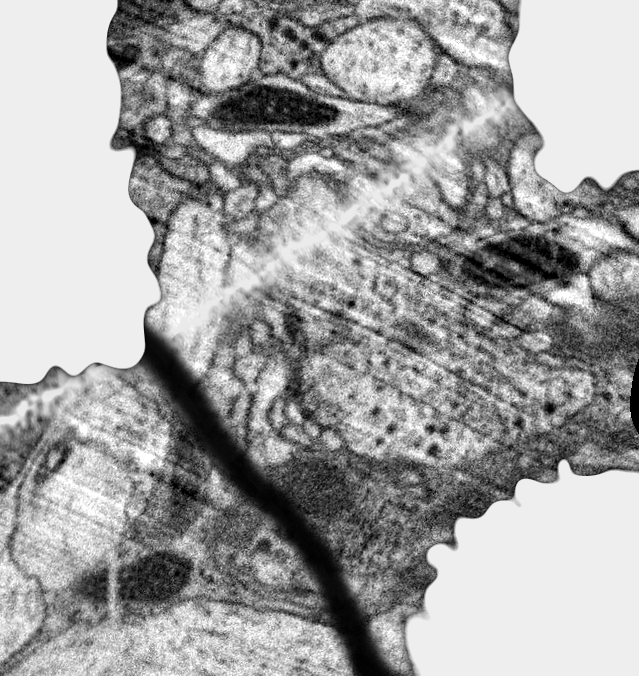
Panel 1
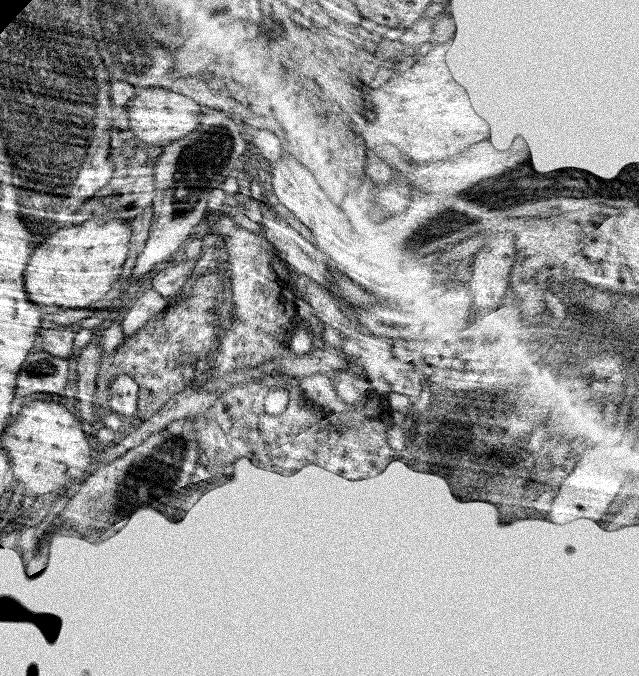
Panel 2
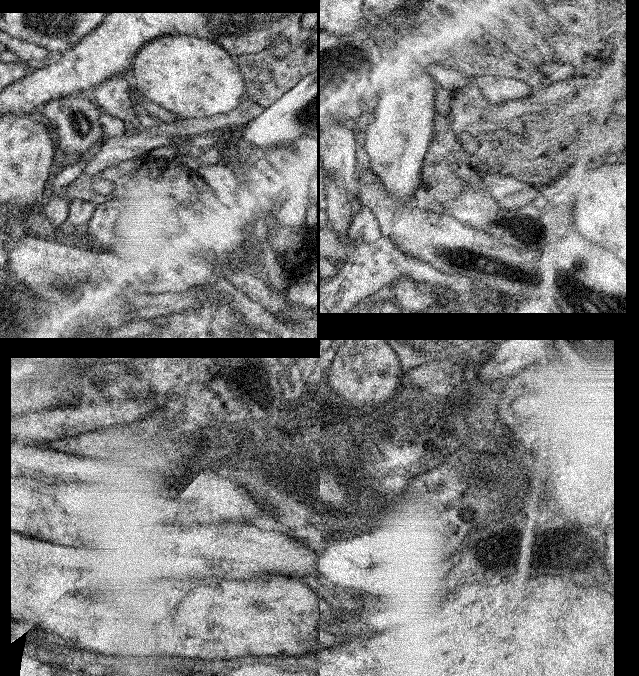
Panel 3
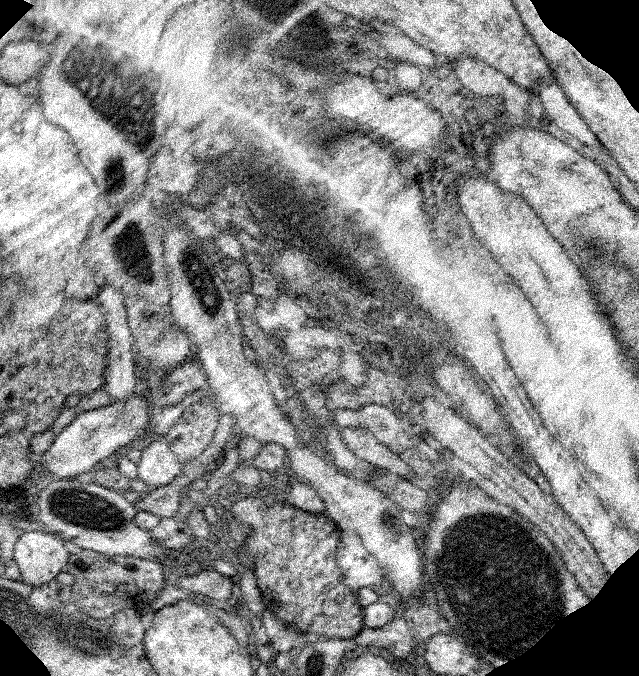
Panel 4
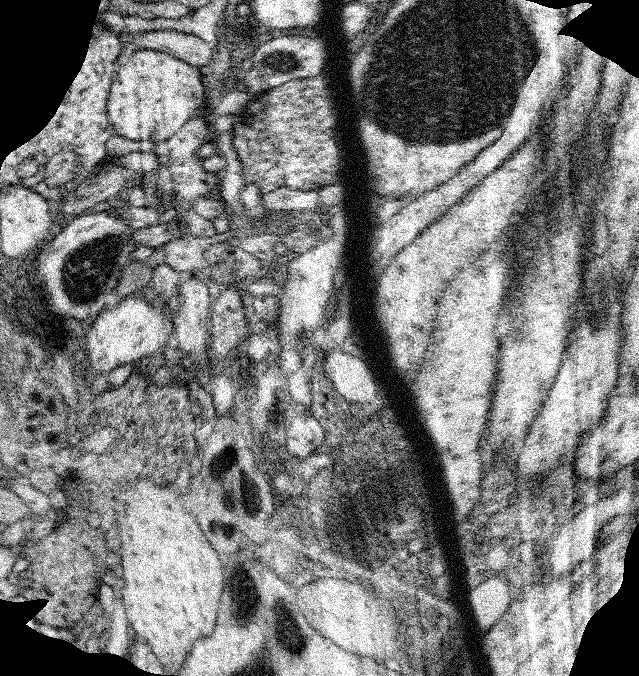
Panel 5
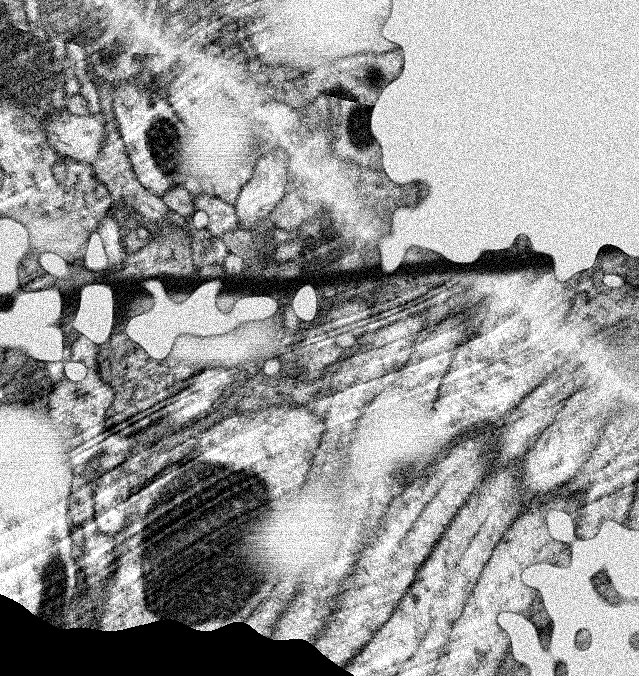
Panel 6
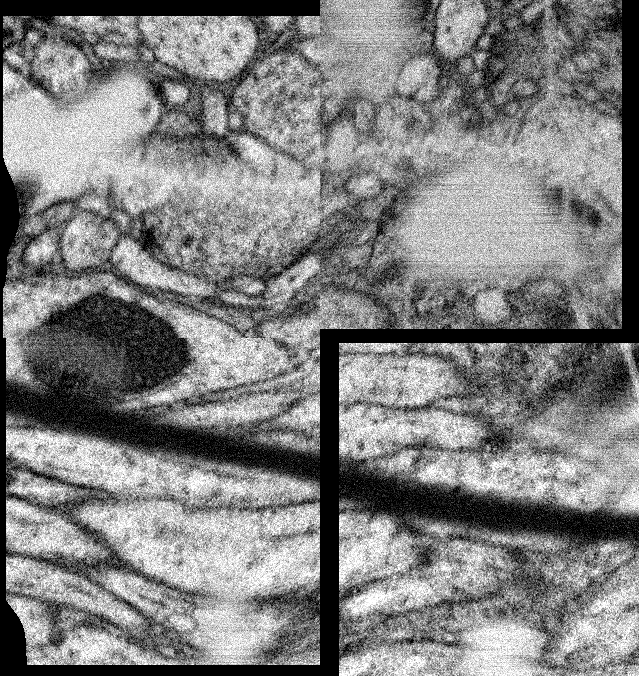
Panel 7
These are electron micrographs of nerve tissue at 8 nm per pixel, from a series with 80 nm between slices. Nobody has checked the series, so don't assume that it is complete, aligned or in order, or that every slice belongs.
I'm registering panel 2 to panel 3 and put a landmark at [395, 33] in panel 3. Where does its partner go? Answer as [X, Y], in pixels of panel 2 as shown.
[210, 86]

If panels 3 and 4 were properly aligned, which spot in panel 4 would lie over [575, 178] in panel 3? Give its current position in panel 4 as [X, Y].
[62, 278]

